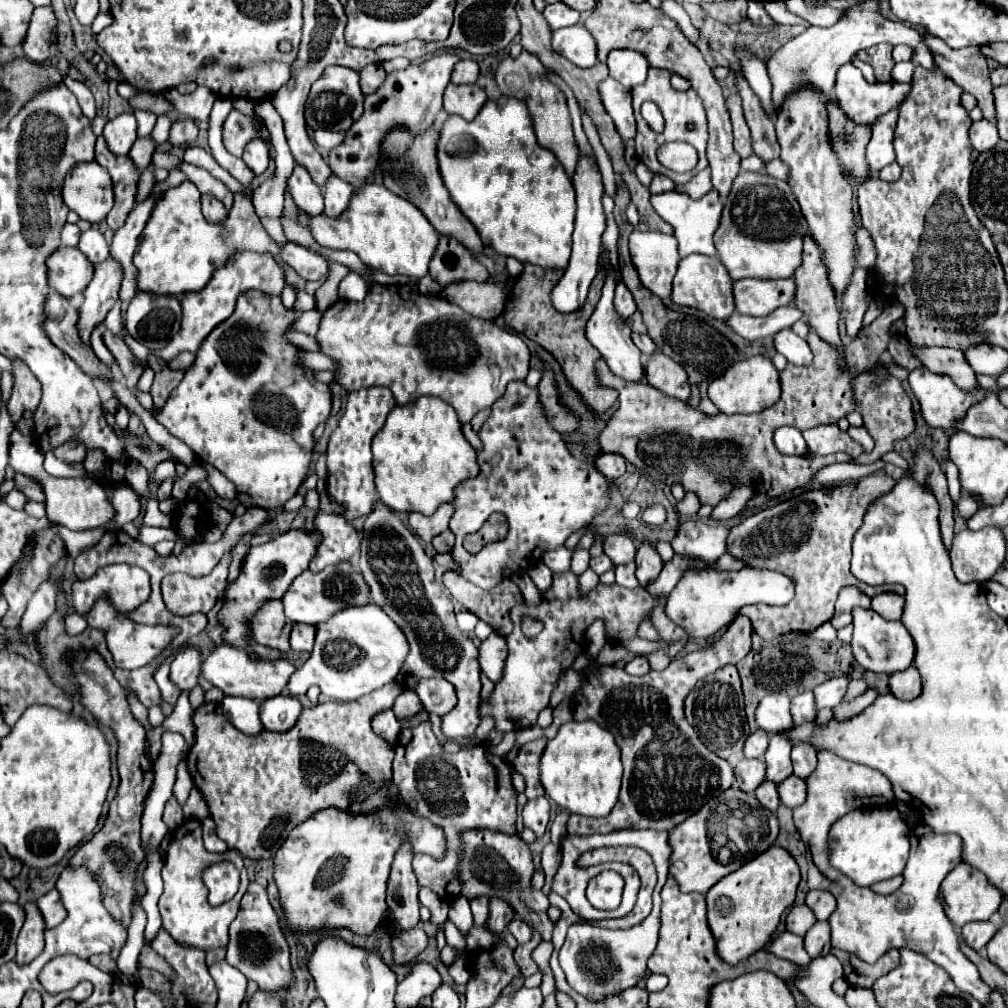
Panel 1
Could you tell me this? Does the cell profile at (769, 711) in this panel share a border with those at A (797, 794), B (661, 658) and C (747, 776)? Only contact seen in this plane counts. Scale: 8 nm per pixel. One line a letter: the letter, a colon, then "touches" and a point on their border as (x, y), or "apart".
A: apart
B: apart
C: apart

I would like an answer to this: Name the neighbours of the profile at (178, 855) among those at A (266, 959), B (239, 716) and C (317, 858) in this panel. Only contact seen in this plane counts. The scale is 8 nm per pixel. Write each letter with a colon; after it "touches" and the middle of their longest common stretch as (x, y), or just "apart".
A: touches (237, 914)
B: apart
C: apart

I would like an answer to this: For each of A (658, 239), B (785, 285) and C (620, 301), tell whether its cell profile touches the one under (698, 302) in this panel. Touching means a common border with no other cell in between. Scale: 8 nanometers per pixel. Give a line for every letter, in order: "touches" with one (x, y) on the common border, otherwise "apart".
A: touches (674, 276)
B: touches (733, 297)
C: apart

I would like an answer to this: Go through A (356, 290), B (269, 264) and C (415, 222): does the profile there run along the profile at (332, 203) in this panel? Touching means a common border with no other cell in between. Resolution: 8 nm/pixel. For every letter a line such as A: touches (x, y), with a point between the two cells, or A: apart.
A: apart
B: apart
C: touches (343, 213)

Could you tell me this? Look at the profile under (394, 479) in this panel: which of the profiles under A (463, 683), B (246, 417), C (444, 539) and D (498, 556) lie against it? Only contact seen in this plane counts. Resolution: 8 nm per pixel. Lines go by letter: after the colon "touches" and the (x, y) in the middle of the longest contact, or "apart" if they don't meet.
A: touches (387, 505)
B: apart
C: apart
D: touches (467, 477)

